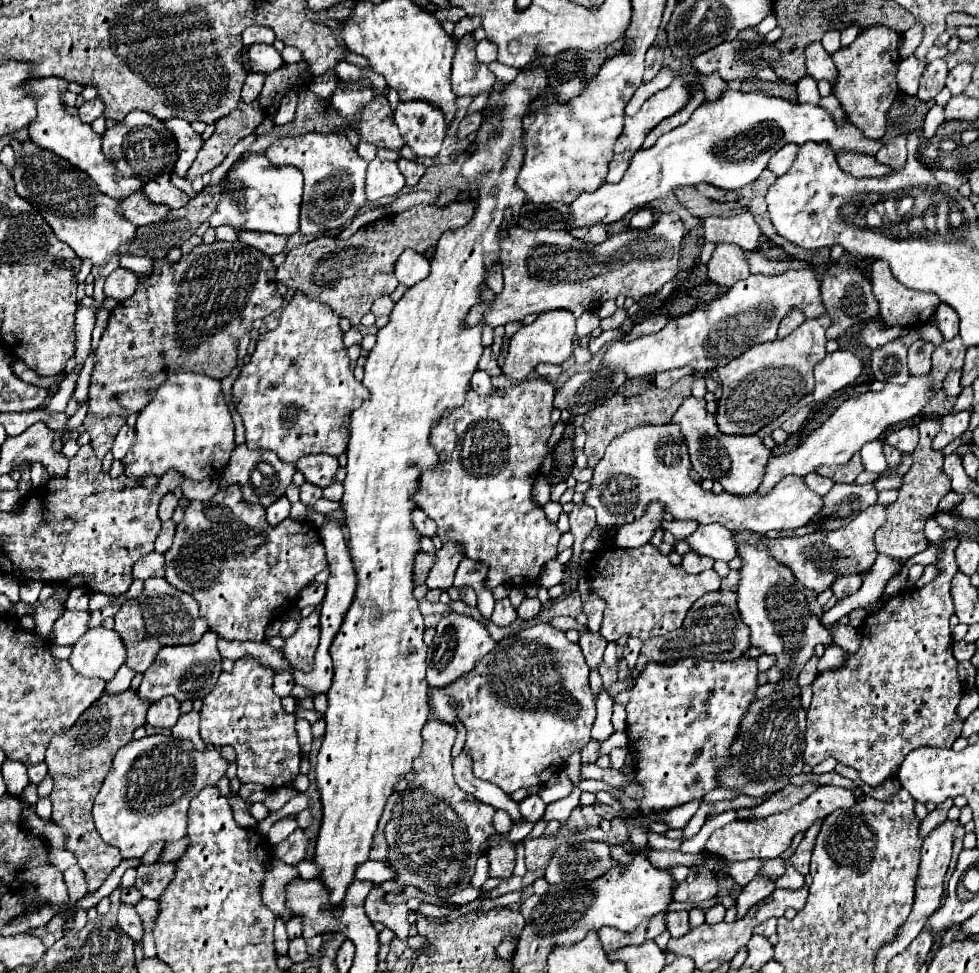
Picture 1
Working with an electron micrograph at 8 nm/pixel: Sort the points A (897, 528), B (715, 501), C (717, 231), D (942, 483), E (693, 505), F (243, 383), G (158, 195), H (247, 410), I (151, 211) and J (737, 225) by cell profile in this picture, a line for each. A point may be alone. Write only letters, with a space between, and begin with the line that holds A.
A D
B E
C J
F H
G
I

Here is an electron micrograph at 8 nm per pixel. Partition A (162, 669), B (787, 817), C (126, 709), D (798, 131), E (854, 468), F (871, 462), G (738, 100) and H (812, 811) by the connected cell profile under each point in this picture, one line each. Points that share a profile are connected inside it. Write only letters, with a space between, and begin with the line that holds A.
A
B H
C
D G
E
F

